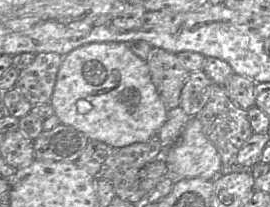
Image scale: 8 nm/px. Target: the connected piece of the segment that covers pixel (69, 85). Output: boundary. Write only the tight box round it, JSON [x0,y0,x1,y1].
[50,42,169,147]

